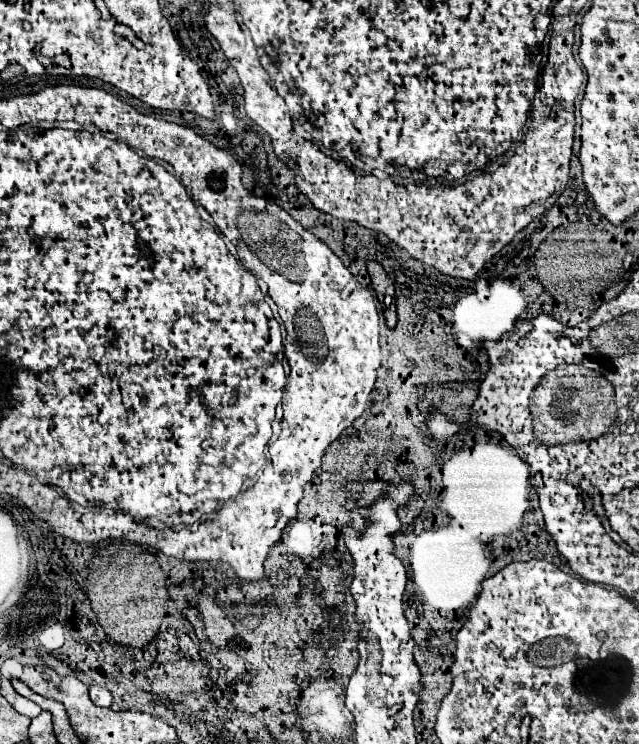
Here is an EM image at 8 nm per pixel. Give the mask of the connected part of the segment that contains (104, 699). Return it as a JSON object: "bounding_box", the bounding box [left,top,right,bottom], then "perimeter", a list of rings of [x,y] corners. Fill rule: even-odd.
{"bounding_box":[89,686,113,708],"perimeter":[[[91,686],[91,688],[89,688],[89,696],[91,696],[93,704],[97,704],[97,706],[105,706],[105,708],[109,708],[111,702],[113,702],[111,692],[109,692],[107,688],[103,688],[103,686]]]}

